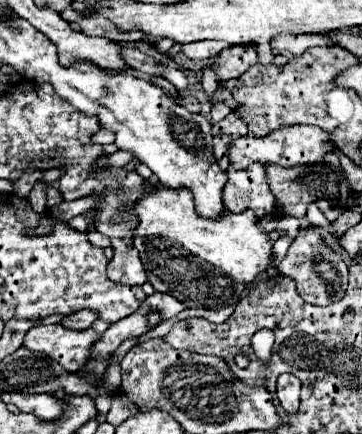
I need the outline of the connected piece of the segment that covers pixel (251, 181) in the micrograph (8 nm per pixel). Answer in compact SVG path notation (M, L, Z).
M252 163L248 169L228 169L228 185L224 187L224 203L232 213L252 209L258 217L274 211L274 195L266 183L266 167Z

